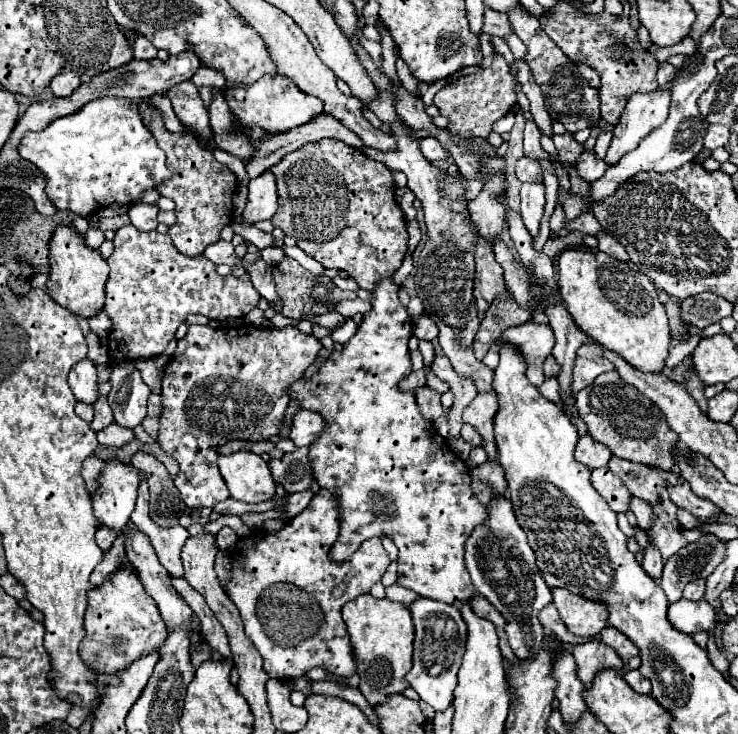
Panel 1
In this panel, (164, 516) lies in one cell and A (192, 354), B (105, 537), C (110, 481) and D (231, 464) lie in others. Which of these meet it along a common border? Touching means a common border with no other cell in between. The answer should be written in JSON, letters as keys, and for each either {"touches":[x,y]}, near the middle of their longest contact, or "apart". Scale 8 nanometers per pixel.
{"A":{"touches":[179,493]},"B":"apart","C":{"touches":[134,467]},"D":"apart"}

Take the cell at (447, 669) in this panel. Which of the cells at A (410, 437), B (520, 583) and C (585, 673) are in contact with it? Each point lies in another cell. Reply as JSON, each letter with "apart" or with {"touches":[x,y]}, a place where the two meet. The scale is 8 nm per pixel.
{"A":{"touches":[440,601]},"B":"apart","C":"apart"}

